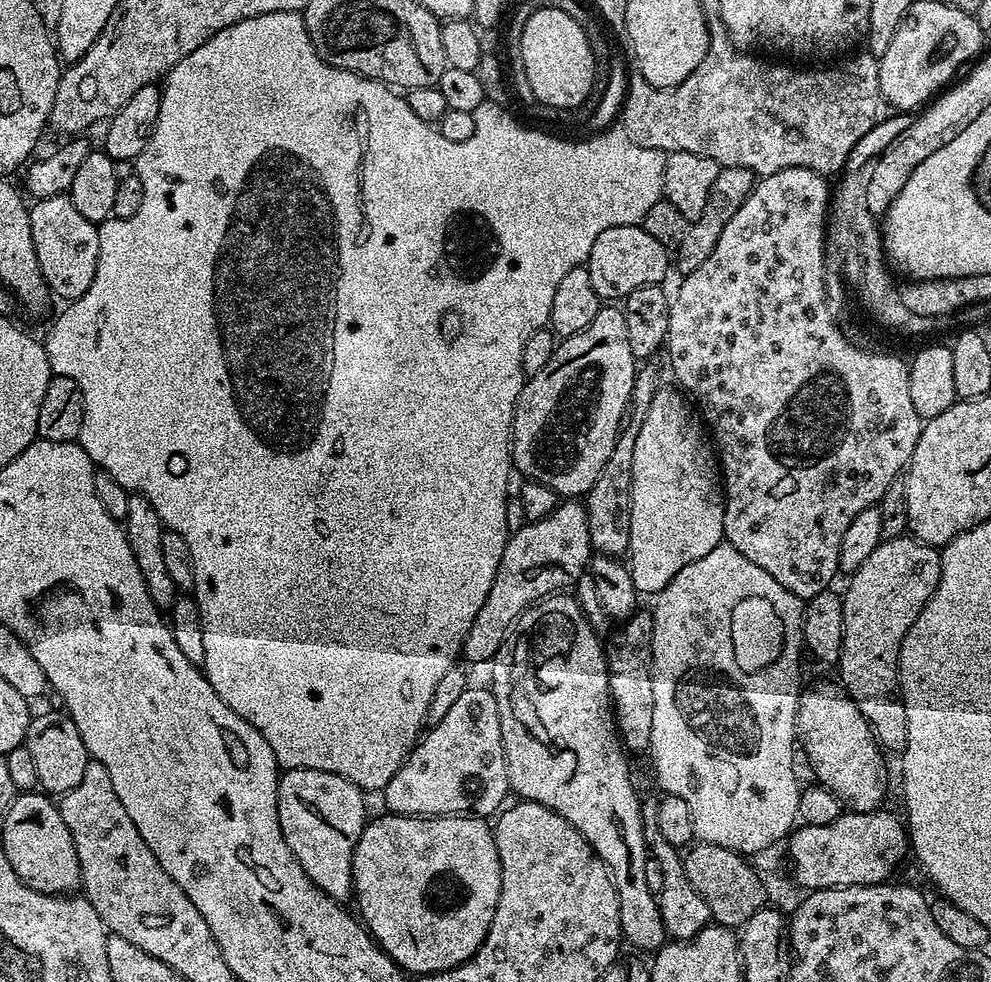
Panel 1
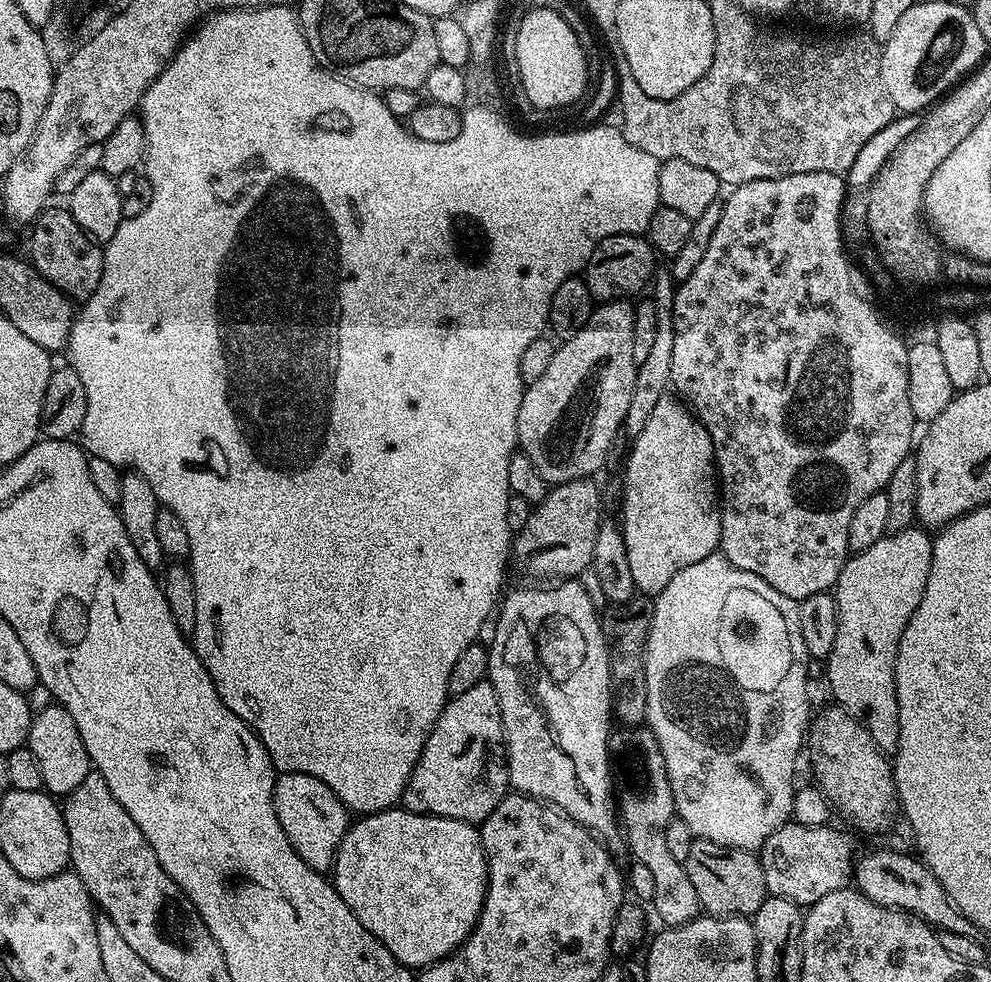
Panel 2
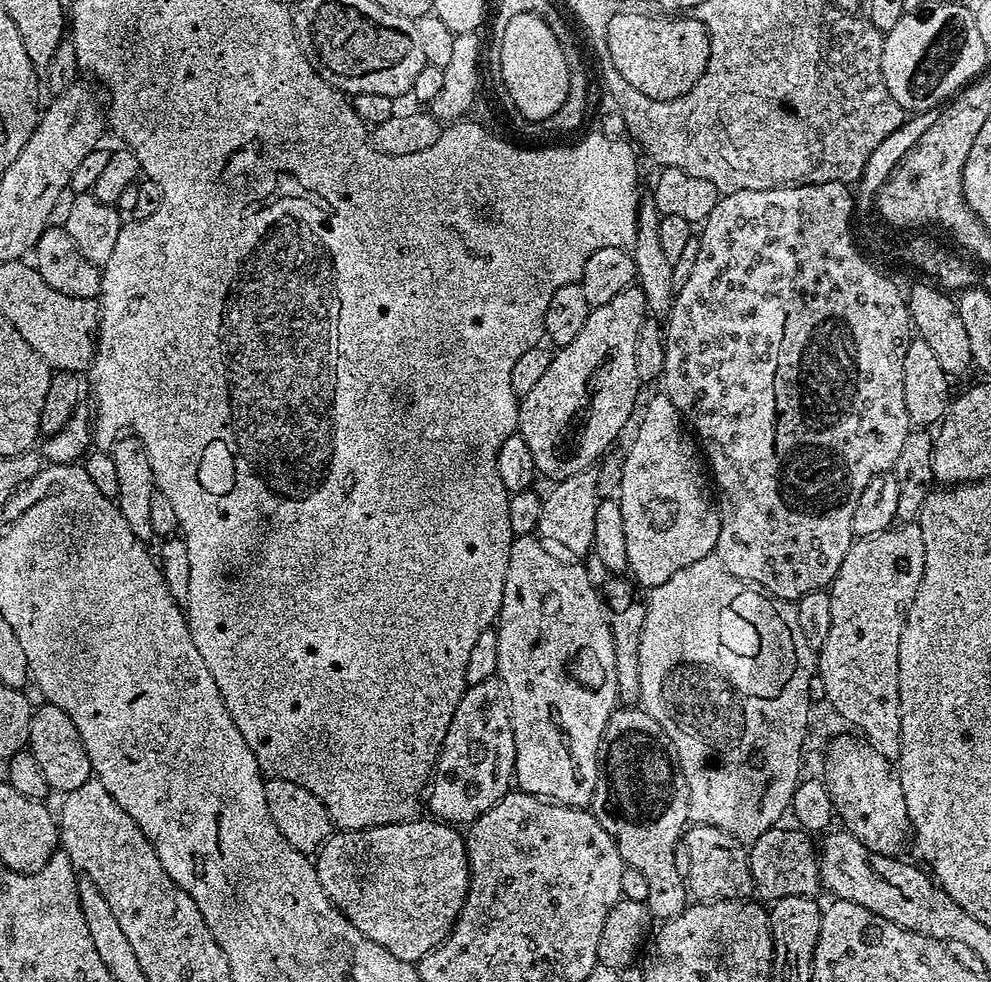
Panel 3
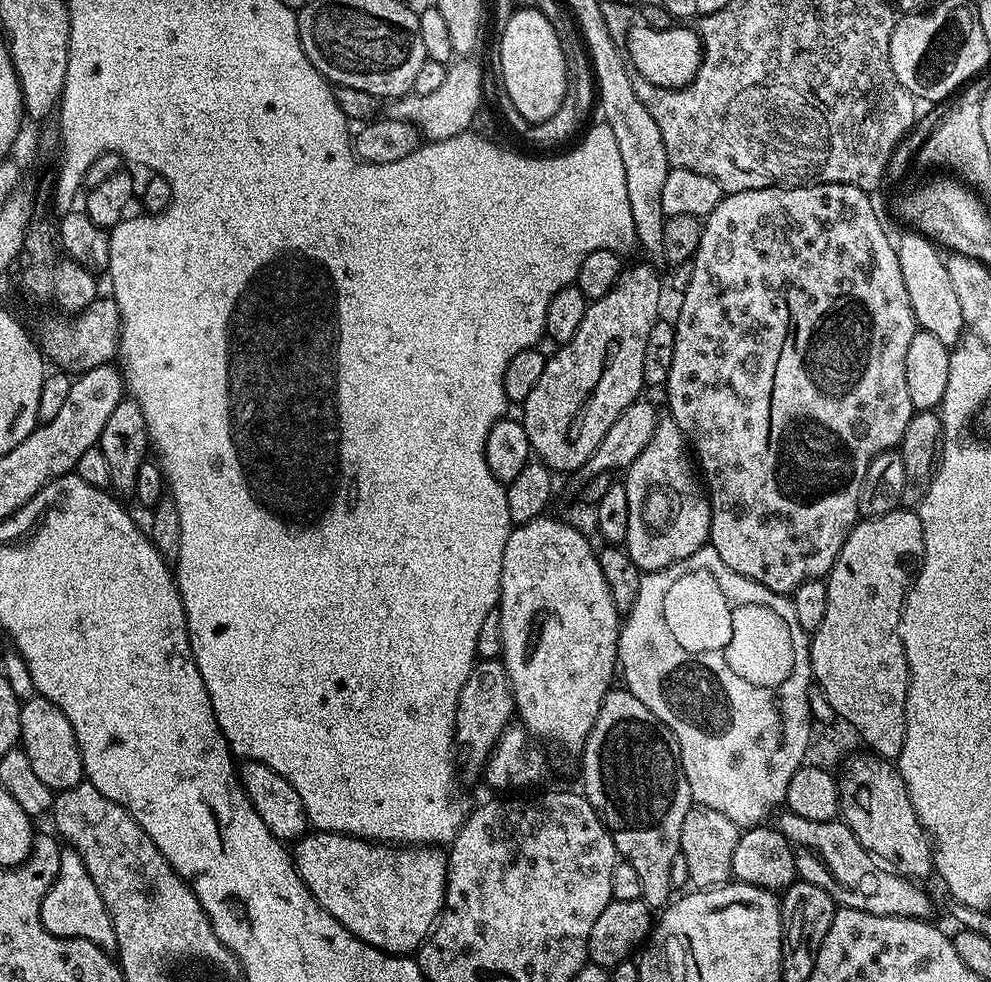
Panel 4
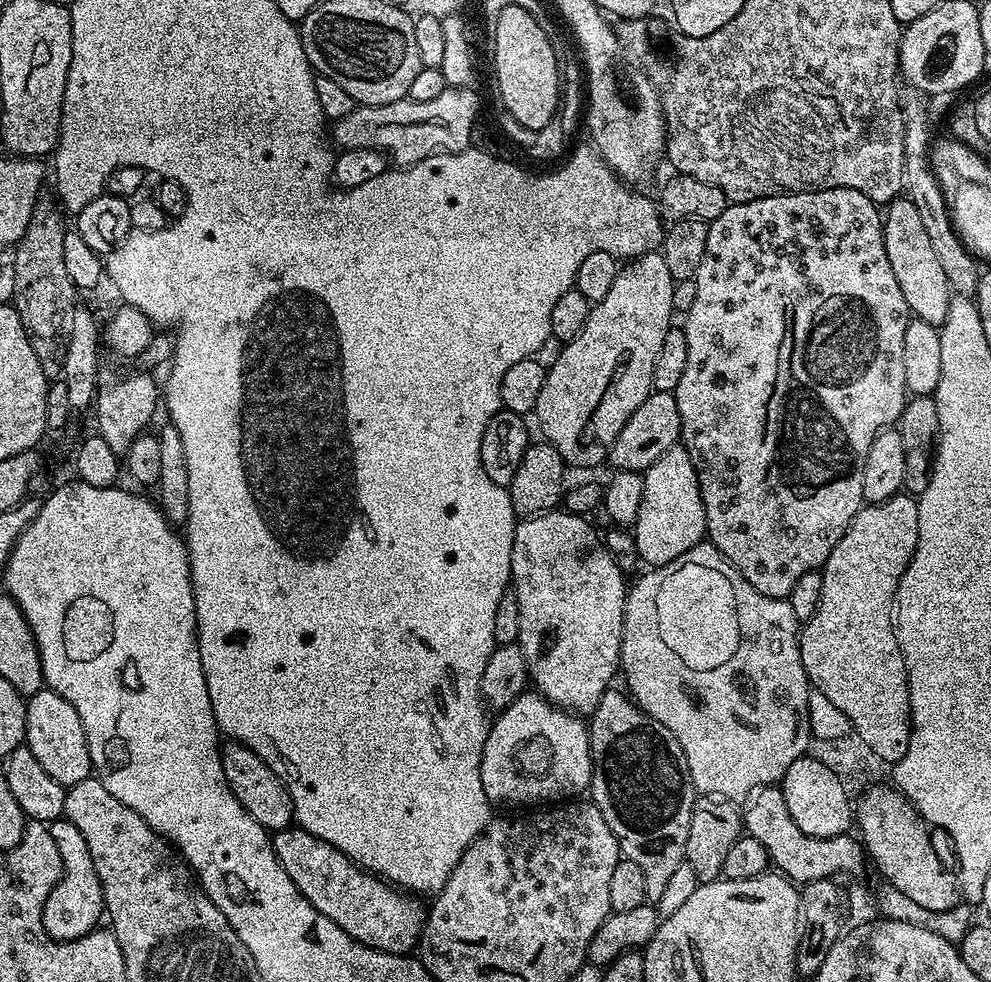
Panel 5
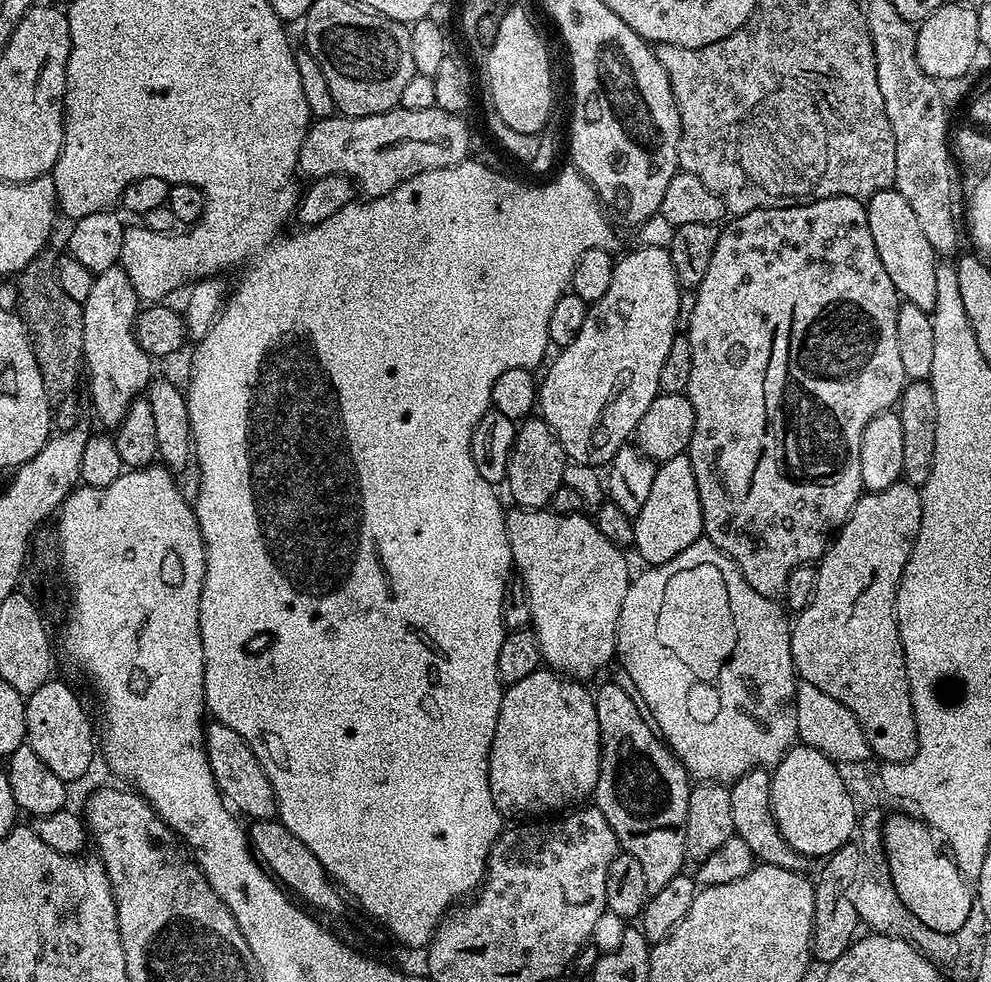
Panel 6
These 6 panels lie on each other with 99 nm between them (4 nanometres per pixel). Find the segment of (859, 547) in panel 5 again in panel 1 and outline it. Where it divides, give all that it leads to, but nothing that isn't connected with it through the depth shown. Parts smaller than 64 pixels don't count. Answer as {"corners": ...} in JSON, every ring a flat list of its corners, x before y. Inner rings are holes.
{"corners":[[905,534,894,538,893,540,881,540,880,544,874,550,874,554,870,554,870,558,866,558,866,562,862,562,862,566,858,566,858,570,851,573,848,584,848,589,843,589,842,599,844,602,844,633,842,634,842,650,840,651,840,662,838,671,839,683,842,685,845,692,848,693,858,706,858,710,866,718,866,722,872,727,873,734,876,735,876,743,880,745,885,753,895,754,903,753,906,746,906,710,904,702,900,699,898,692,898,673,900,670,900,644,904,640,905,634,910,630,910,626,914,626,914,618,918,618,918,614,922,614,922,606,926,606,926,602,930,602,930,598,934,594,934,590,940,581,940,552,931,544,923,544,921,540,913,538,911,535]]}

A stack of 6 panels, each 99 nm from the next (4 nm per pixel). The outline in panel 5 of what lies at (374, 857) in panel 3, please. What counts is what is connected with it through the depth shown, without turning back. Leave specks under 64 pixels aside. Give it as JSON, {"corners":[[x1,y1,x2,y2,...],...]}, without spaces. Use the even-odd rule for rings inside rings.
{"corners":[[289,826,274,836,274,847,276,857,280,860,281,866,290,874,294,886,312,905,330,922,338,922,350,938,362,942,366,946,376,948,380,952,394,952,397,954,408,954,420,943,420,932,424,928,426,919,425,905,420,905,415,895,393,886,387,879,381,878,377,873,359,865,342,850,330,846,324,840,320,840,314,834,310,834,299,826]]}

